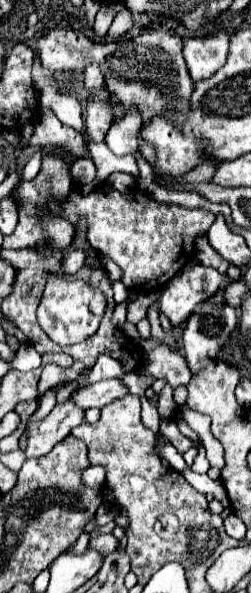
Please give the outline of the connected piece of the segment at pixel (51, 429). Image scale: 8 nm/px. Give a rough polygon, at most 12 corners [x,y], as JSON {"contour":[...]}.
{"contour":[[71,400],[27,428],[27,458],[45,456],[83,422]]}

